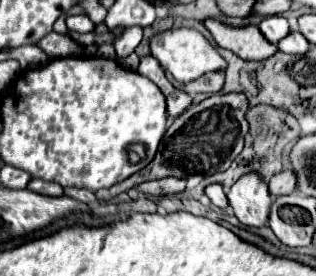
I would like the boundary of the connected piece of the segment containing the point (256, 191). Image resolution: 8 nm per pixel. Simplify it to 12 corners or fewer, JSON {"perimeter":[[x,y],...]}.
{"perimeter":[[258,173],[228,191],[234,215],[246,227],[268,225],[270,193]]}

